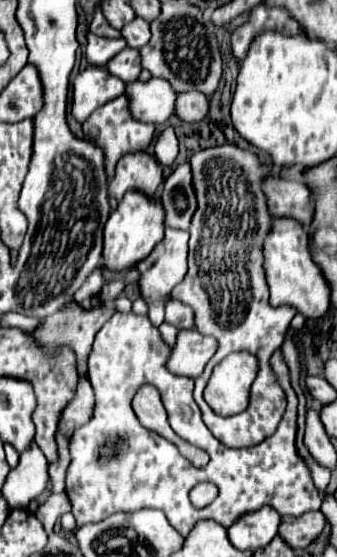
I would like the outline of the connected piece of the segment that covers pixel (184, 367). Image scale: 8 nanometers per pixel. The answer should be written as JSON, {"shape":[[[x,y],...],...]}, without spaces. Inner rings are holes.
{"shape":[[[195,329],[181,331],[169,357],[169,371],[185,377],[199,377],[207,361],[215,355],[217,341]]]}

